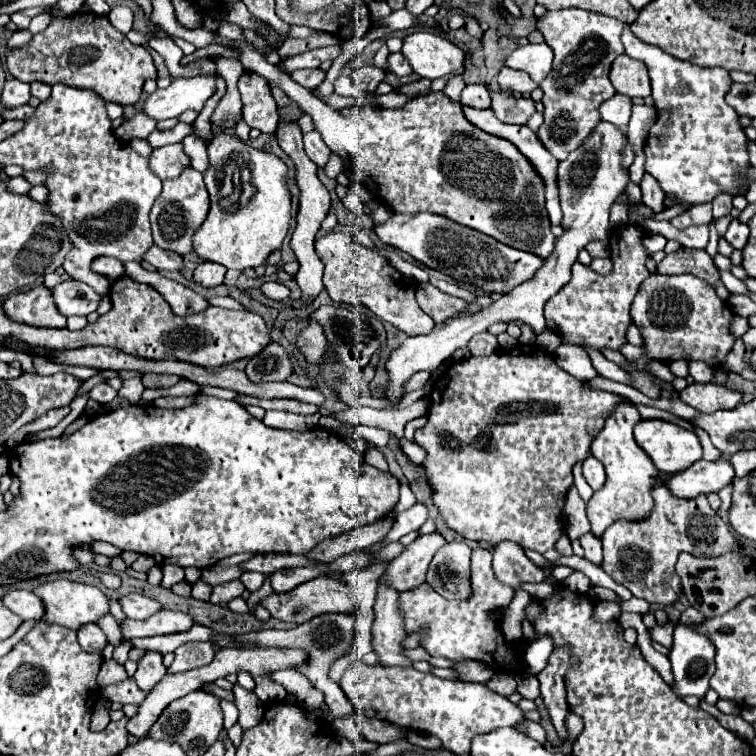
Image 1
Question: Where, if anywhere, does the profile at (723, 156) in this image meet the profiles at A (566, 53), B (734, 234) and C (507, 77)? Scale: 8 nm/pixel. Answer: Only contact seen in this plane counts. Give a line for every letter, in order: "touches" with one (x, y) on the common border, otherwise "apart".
A: touches (621, 39)
B: apart
C: apart

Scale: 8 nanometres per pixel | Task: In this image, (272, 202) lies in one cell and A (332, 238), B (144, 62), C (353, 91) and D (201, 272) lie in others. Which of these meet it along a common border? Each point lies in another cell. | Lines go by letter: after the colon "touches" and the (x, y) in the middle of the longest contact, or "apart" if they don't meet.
A: apart
B: apart
C: apart
D: touches (217, 263)

